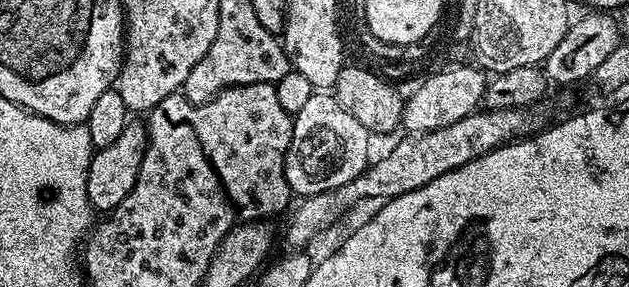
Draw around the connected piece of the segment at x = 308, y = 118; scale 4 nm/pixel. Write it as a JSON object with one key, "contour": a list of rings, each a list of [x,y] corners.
{"contour":[[[315,90],[312,98],[294,117],[292,142],[286,151],[286,181],[295,197],[305,198],[324,194],[324,190],[336,190],[352,178],[356,178],[371,163],[370,140],[372,134],[344,106],[340,106],[333,94]]]}

